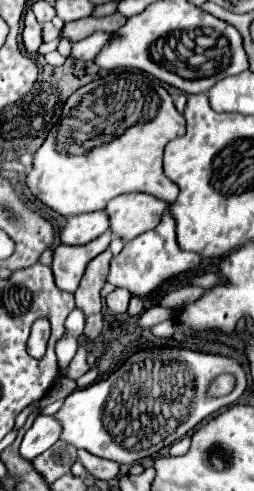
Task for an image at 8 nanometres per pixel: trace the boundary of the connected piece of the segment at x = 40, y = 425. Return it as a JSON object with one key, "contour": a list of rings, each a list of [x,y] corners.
{"contour":[[[39,416],[33,426],[27,430],[23,442],[21,442],[21,456],[25,460],[33,460],[35,456],[39,456],[41,452],[45,452],[47,448],[51,448],[59,436],[63,432],[61,422],[55,416]]]}

